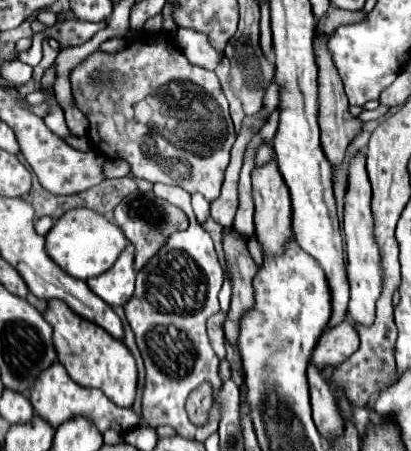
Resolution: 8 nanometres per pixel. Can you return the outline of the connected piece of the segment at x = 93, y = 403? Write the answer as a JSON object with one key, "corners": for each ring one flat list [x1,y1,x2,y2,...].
{"corners":[[61,363,51,365,49,369,45,369,41,373,41,377,35,381,29,401,35,409,35,413,45,419,53,429,59,427,61,423,73,419,73,417,85,417,89,419,101,433,105,433,107,429,115,429,115,431,123,431,123,425,141,425,141,417,133,411,133,409,123,409,113,405,113,401,109,401,101,391,97,389,85,389,81,385,77,385,75,381,71,381,71,377,67,375,65,367]]}

